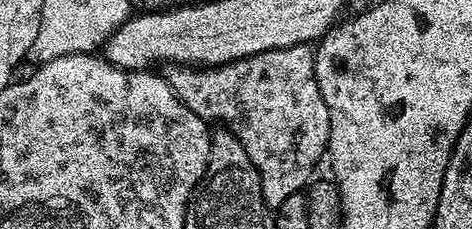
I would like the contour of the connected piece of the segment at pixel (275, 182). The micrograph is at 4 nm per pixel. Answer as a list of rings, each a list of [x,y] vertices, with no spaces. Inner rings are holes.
[[[301,43],[284,49],[261,51],[252,57],[221,63],[219,67],[195,69],[189,65],[170,65],[164,71],[164,78],[176,97],[180,97],[196,117],[205,119],[210,125],[221,125],[238,138],[240,145],[244,145],[244,153],[248,153],[252,165],[256,165],[260,173],[262,196],[271,209],[284,205],[288,197],[299,194],[311,182],[314,166],[321,159],[323,162],[328,151],[330,114],[314,76],[314,53],[313,46]]]

